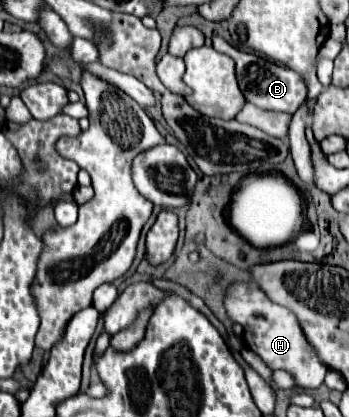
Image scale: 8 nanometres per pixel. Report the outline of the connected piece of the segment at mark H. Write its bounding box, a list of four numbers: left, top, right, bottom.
[226,283,328,389]

